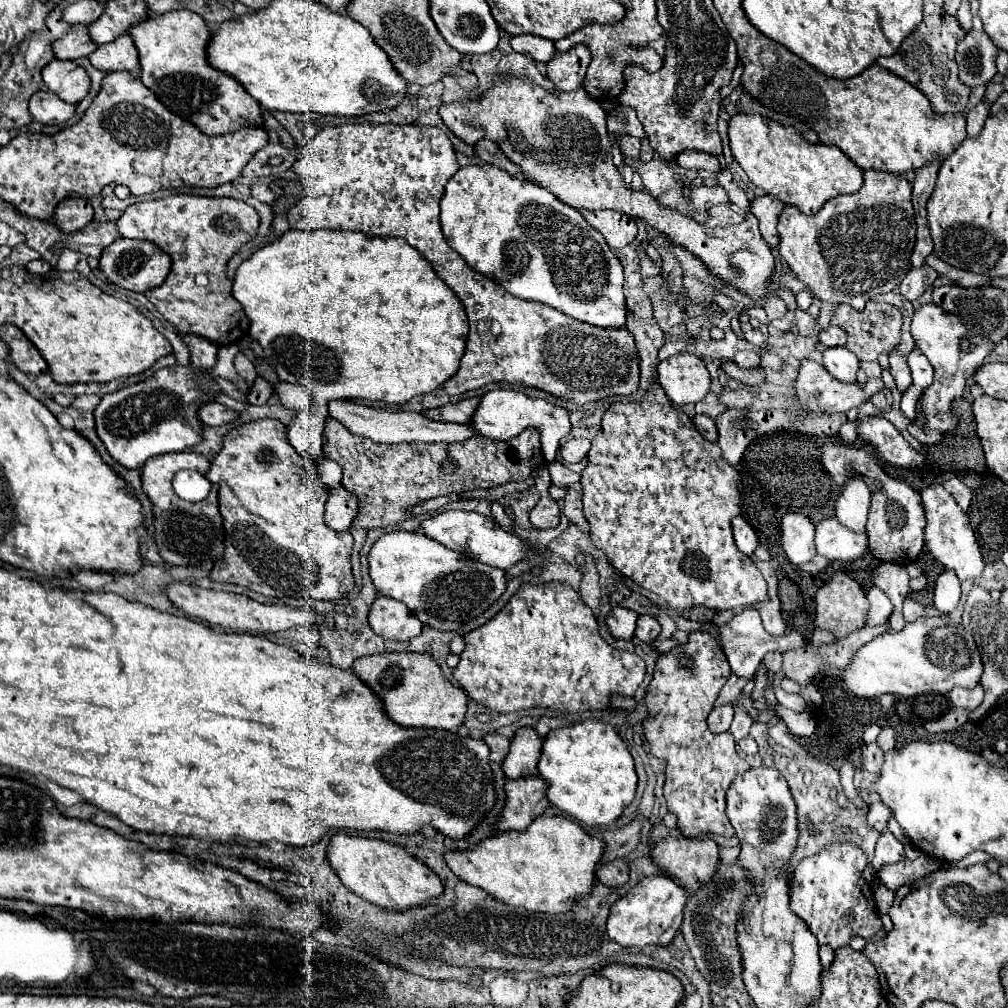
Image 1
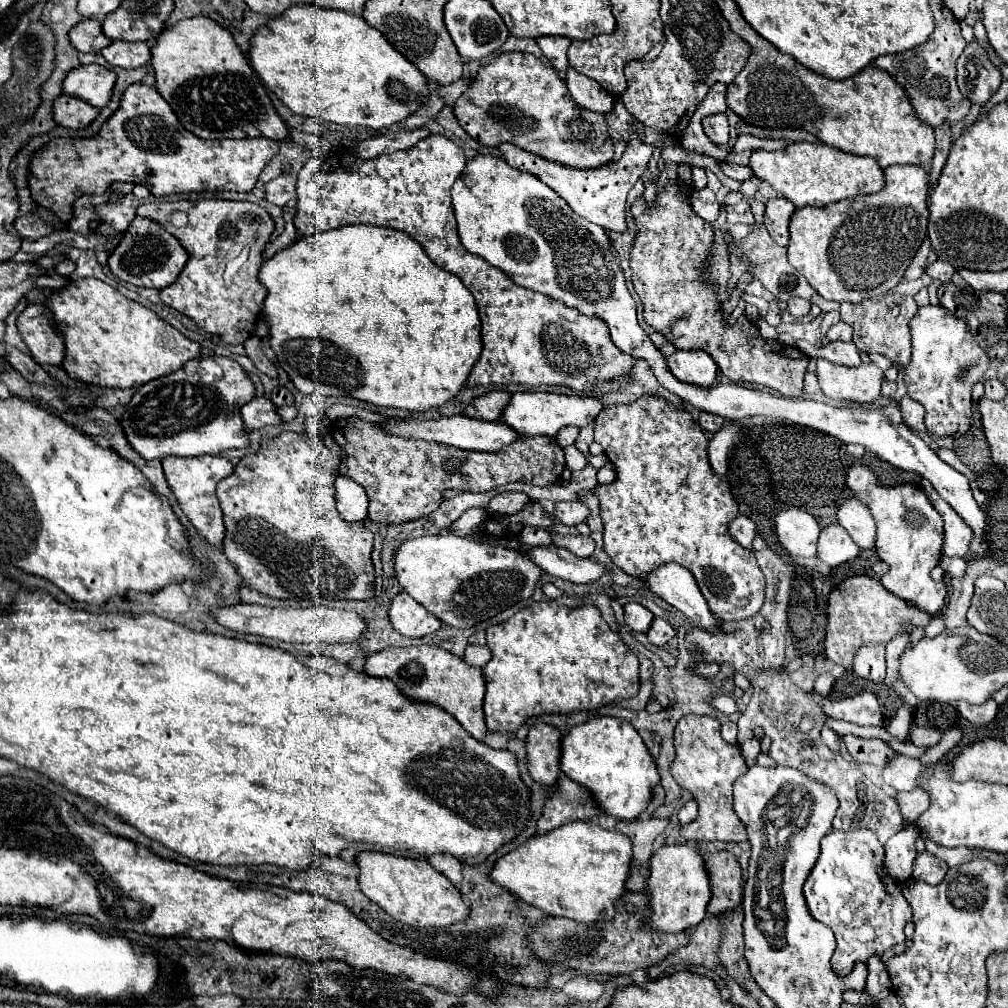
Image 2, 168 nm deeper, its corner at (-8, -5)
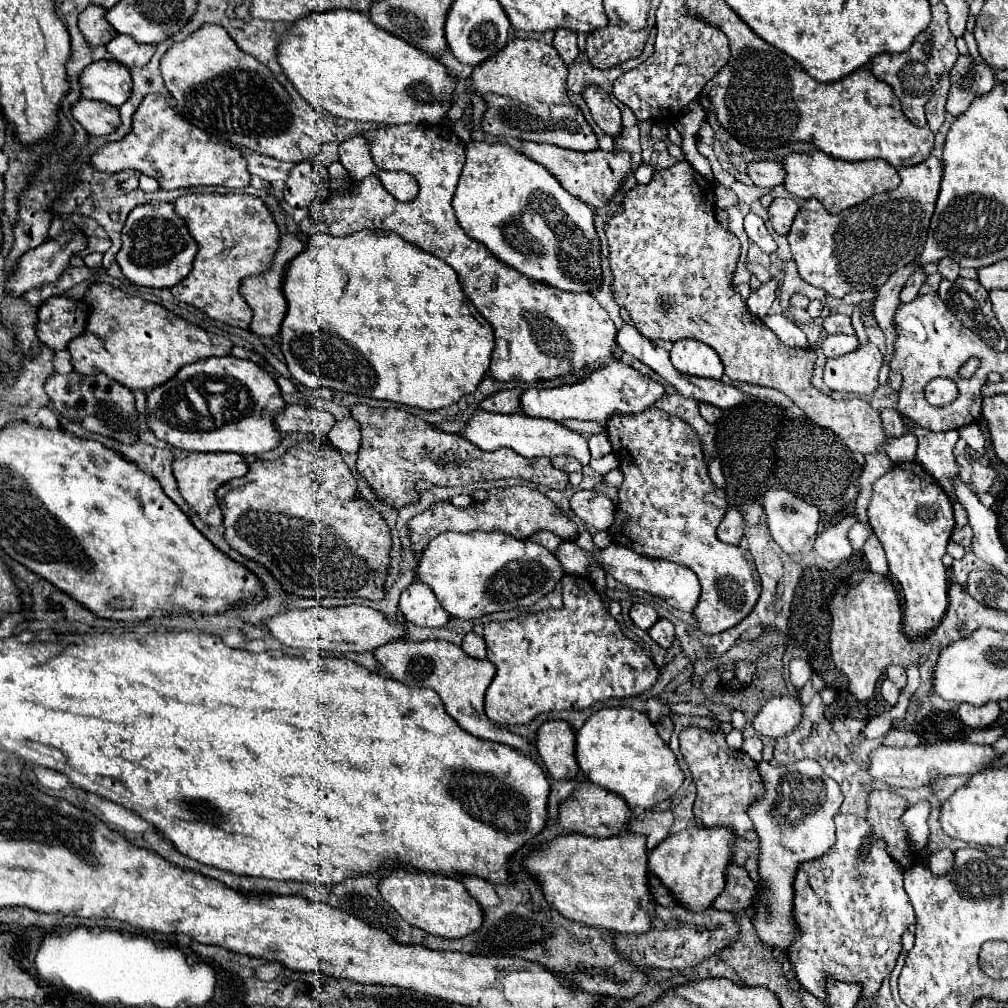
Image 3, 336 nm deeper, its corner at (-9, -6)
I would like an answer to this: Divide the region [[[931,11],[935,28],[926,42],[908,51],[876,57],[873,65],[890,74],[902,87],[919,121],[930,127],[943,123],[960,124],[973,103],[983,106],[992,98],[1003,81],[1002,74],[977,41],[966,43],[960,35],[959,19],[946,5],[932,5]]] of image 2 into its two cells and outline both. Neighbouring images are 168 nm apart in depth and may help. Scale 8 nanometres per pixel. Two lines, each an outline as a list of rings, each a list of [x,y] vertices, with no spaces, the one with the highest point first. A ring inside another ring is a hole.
[[[932,5],[935,19],[934,32],[928,40],[901,53],[882,55],[874,59],[873,65],[890,74],[897,85],[900,85],[910,104],[914,107],[916,117],[922,123],[937,127],[943,123],[960,124],[969,114],[973,105],[958,90],[956,81],[956,60],[966,47],[966,41],[960,32],[960,22],[946,5]]]
[[[972,41],[956,60],[956,81],[958,90],[970,103],[983,106],[999,89],[1003,79],[985,49]]]

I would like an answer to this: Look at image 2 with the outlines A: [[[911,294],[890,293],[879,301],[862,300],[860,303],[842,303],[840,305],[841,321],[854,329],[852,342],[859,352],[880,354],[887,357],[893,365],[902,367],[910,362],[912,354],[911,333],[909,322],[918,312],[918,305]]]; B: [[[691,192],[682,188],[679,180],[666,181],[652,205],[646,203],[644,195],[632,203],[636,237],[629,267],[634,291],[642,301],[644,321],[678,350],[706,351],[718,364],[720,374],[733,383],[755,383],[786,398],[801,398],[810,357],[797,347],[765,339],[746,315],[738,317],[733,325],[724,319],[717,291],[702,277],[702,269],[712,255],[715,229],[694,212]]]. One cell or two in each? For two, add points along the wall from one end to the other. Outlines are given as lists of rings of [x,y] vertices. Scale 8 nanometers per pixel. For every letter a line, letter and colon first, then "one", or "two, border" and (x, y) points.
A: one
B: one

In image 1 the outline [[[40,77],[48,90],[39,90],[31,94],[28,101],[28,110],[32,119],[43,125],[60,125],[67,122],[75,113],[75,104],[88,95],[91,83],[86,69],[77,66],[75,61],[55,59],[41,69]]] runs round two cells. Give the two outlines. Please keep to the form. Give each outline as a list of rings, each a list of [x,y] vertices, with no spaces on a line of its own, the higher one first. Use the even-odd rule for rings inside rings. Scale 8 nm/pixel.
[[[51,60],[41,69],[40,77],[60,100],[74,105],[88,95],[91,84],[86,69],[70,60]]]
[[[39,90],[31,94],[28,110],[32,119],[43,125],[60,125],[75,113],[76,105],[60,100],[51,90]]]

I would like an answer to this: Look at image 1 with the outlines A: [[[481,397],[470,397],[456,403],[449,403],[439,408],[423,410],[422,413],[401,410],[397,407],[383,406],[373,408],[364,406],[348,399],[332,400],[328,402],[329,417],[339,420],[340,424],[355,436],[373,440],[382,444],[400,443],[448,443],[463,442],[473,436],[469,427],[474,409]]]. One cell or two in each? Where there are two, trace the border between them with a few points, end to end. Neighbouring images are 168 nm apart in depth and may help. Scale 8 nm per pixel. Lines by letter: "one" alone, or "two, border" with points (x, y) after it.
A: two, border (420, 413), (435, 420), (458, 423), (468, 422)

